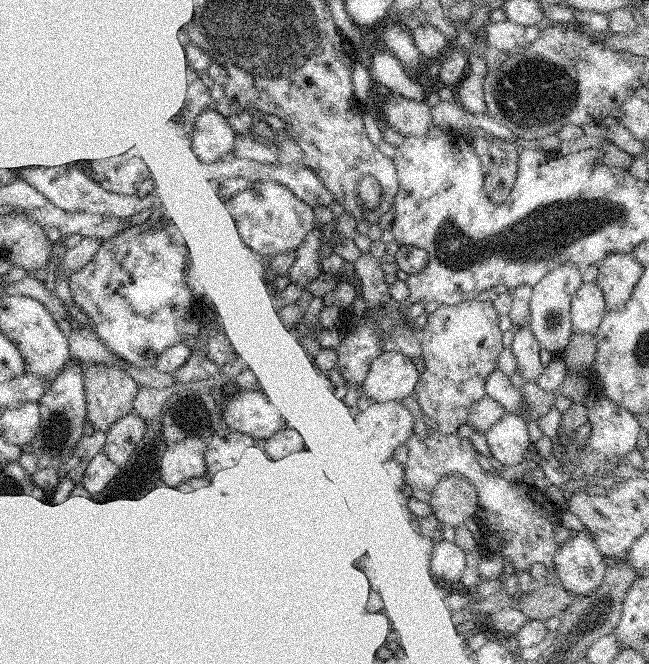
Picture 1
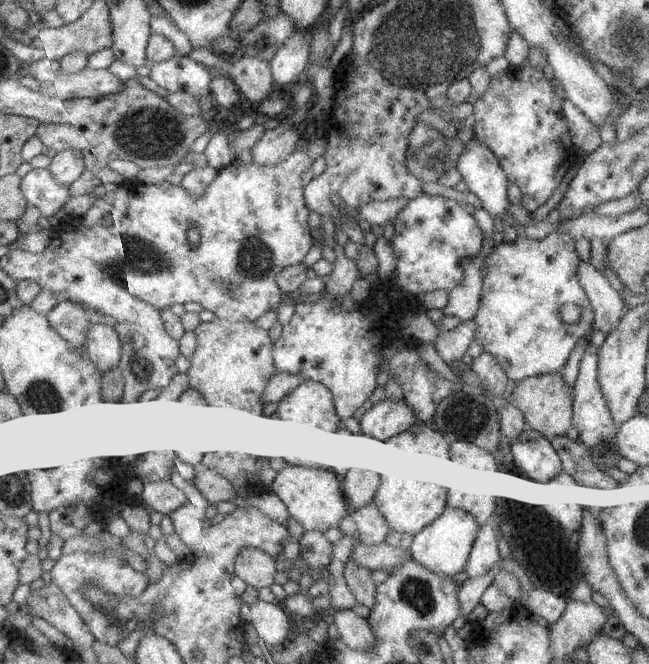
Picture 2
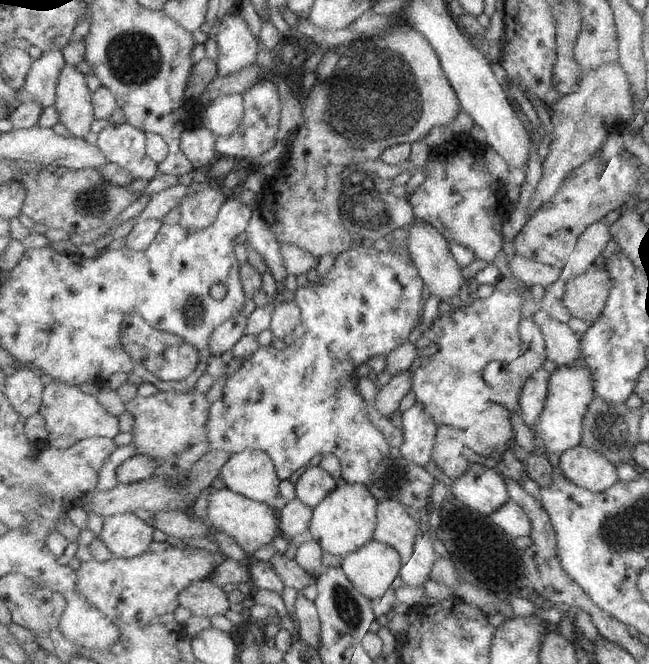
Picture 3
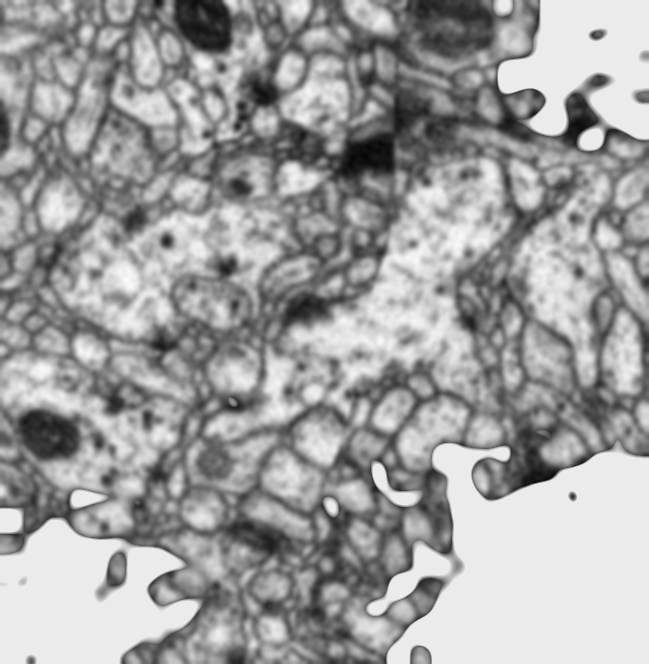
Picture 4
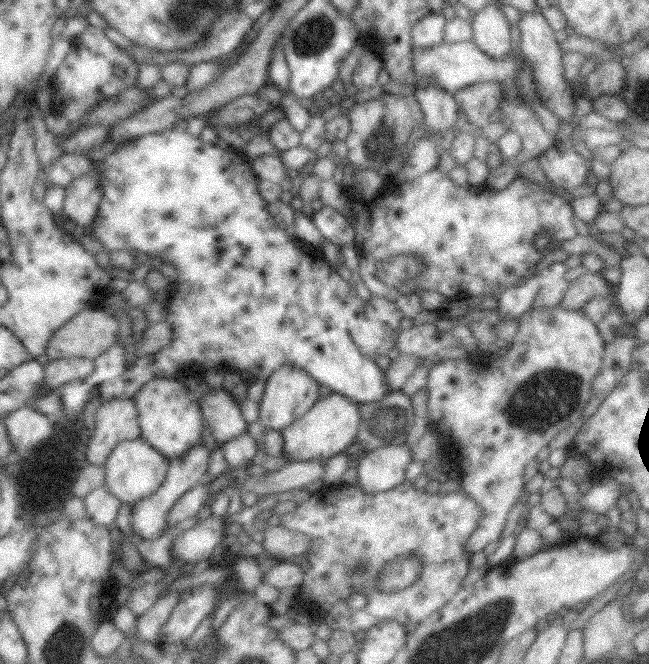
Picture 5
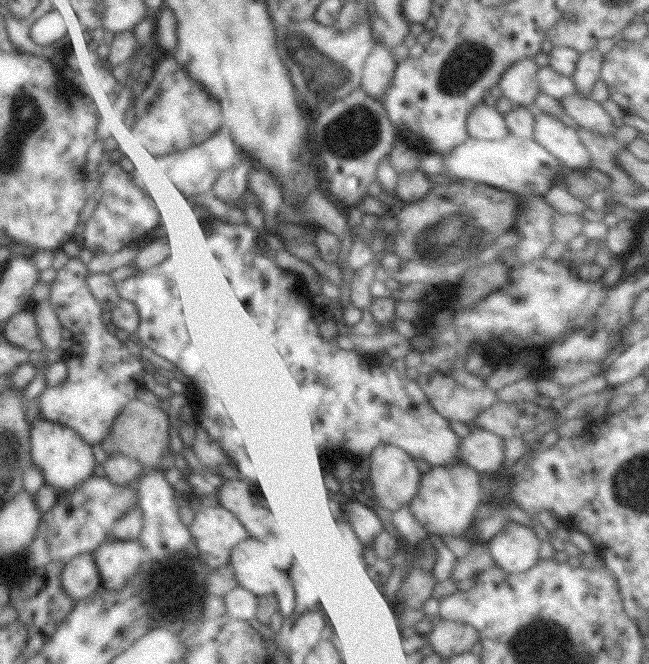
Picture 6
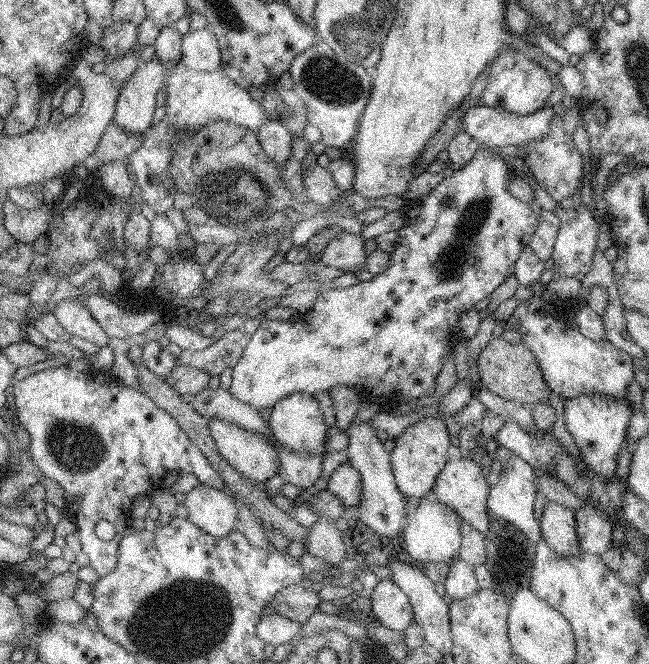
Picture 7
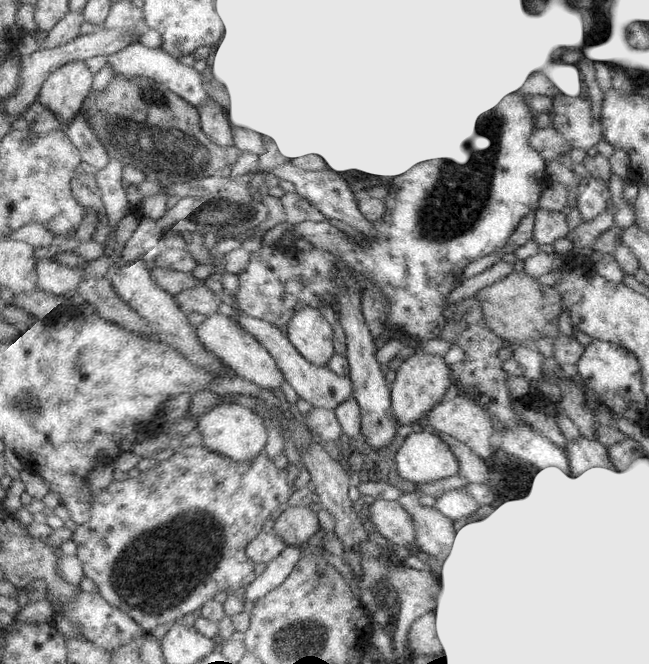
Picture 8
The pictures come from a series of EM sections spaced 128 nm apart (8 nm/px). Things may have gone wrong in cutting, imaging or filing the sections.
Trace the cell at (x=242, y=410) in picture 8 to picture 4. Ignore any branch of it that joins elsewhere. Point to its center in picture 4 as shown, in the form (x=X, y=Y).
(x=206, y=511)

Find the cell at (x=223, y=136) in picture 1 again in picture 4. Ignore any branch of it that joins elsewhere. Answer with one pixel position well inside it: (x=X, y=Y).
(x=530, y=194)

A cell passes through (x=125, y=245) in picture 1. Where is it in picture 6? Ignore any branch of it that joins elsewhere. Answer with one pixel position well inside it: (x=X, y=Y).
(x=102, y=376)

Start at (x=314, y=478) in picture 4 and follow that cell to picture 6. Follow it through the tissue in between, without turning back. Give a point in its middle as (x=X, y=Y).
(x=444, y=500)

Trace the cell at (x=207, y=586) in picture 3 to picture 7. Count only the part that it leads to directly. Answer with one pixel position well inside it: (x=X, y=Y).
(x=301, y=602)

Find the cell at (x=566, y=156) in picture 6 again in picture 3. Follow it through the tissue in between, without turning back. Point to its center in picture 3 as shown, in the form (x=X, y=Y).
(x=76, y=98)

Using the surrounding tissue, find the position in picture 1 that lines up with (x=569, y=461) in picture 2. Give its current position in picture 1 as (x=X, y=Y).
(x=91, y=444)

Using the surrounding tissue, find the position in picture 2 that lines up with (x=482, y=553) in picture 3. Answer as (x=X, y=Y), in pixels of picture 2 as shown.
(x=536, y=549)

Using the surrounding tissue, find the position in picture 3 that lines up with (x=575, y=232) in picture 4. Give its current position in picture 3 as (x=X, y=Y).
(x=504, y=339)

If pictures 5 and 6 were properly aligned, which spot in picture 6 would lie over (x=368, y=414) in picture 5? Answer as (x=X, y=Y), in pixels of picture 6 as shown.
(x=475, y=490)

